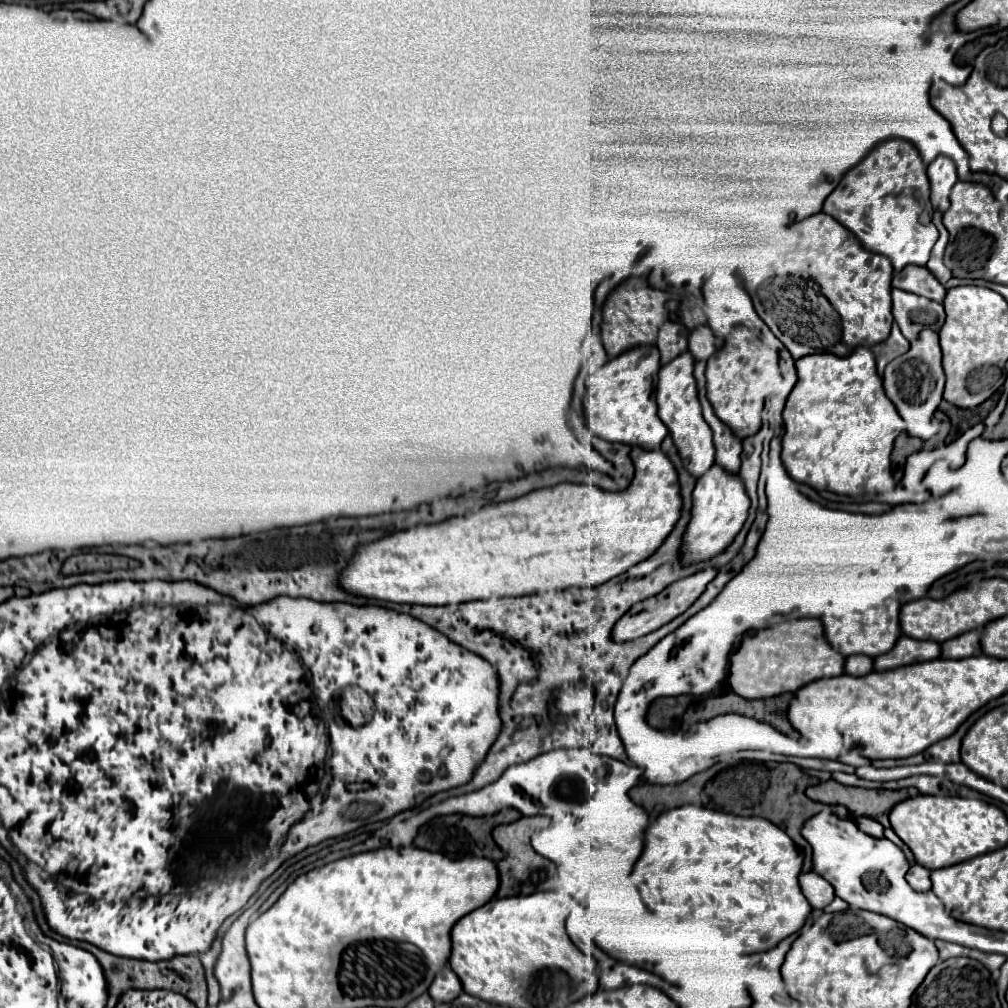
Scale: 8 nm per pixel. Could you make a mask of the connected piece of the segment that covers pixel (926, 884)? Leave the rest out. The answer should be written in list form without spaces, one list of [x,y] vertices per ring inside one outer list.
[[[912,865],[906,873],[906,881],[912,885],[912,889],[916,891],[926,891],[930,889],[930,871],[922,865]]]

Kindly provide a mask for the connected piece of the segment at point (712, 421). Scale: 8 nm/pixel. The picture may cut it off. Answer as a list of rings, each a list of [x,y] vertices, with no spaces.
[[[696,363],[694,369],[694,377],[698,383],[698,399],[702,405],[702,415],[704,421],[710,425],[712,433],[714,433],[714,447],[716,447],[716,465],[722,465],[722,469],[730,469],[730,473],[738,473],[740,469],[740,451],[742,451],[742,443],[738,437],[732,435],[732,431],[714,415],[708,399],[706,399],[706,379],[704,379],[704,371],[706,371],[706,363]]]

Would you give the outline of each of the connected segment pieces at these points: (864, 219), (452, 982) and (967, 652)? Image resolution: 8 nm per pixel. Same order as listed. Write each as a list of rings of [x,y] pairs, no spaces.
[[[890,139],[874,147],[854,165],[824,201],[822,211],[850,229],[872,253],[892,261],[894,271],[906,265],[926,265],[938,241],[938,229],[930,221],[930,185],[918,149],[904,139]]]
[[[448,965],[442,967],[436,973],[436,977],[434,977],[434,981],[432,981],[430,989],[428,989],[430,997],[434,997],[436,1003],[446,1003],[446,1001],[456,999],[460,995],[460,991],[462,991],[462,983]]]
[[[968,631],[964,635],[958,635],[946,643],[940,643],[942,653],[940,657],[944,659],[964,659],[972,655],[980,655],[980,631]]]

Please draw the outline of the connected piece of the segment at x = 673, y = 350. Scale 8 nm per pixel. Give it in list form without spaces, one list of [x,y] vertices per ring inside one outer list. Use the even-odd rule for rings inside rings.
[[[664,323],[658,333],[658,349],[662,365],[682,355],[688,349],[688,329],[682,323]]]

